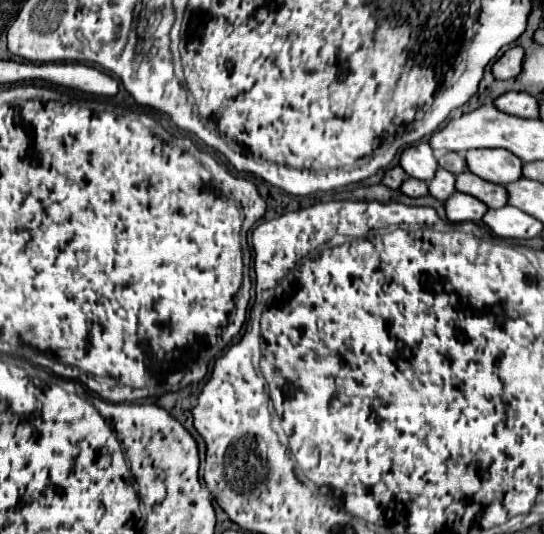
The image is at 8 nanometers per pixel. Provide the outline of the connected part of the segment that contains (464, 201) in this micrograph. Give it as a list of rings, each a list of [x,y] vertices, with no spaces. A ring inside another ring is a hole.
[[[452,193],[452,199],[444,201],[444,209],[446,209],[446,217],[452,223],[464,223],[464,221],[474,221],[480,223],[482,215],[488,211],[488,207],[474,199],[472,195],[462,195],[462,193]]]

